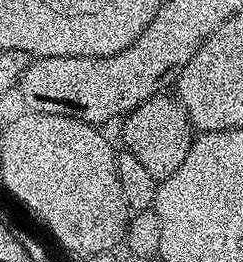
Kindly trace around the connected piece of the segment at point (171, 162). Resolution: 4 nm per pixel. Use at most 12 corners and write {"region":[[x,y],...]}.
{"region":[[163,92],[120,122],[121,145],[158,182],[184,164],[196,137]]}

